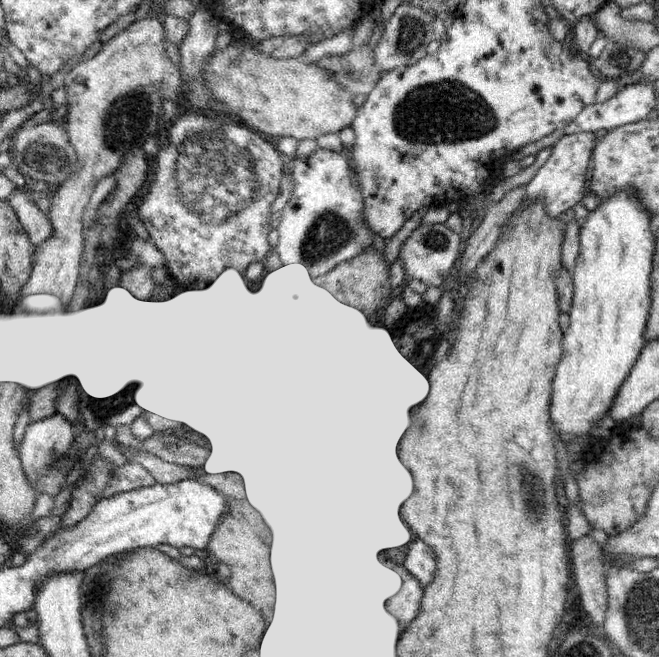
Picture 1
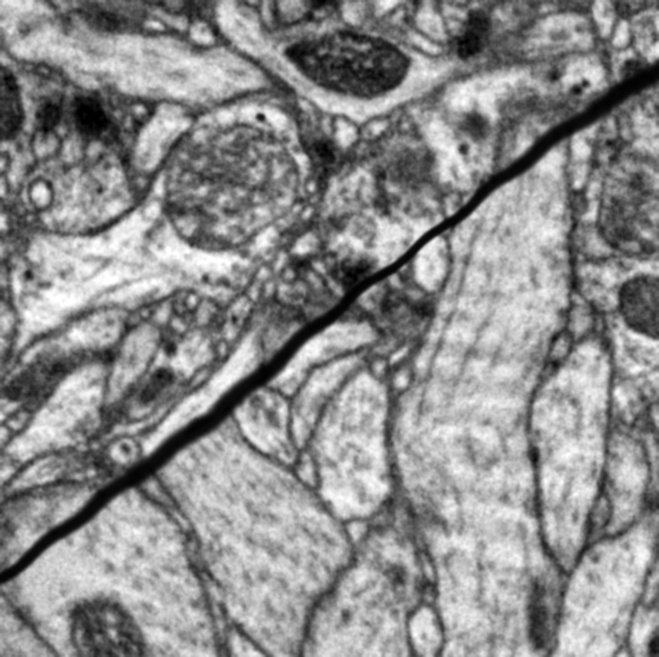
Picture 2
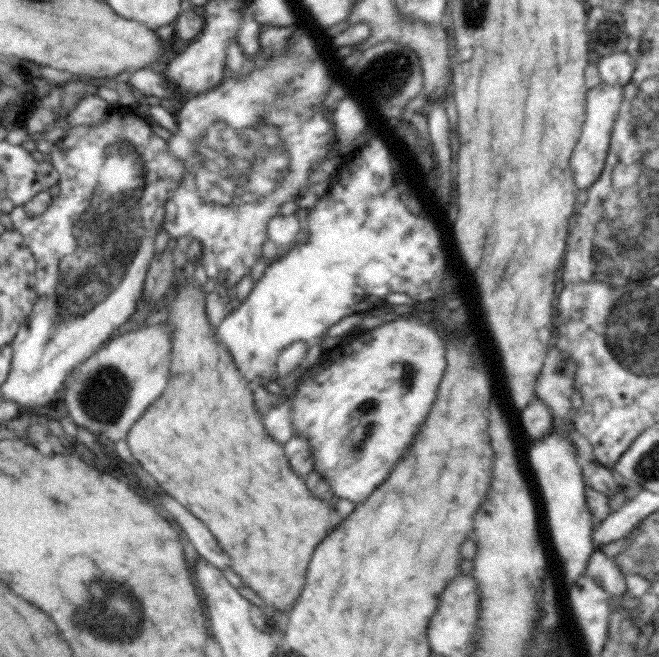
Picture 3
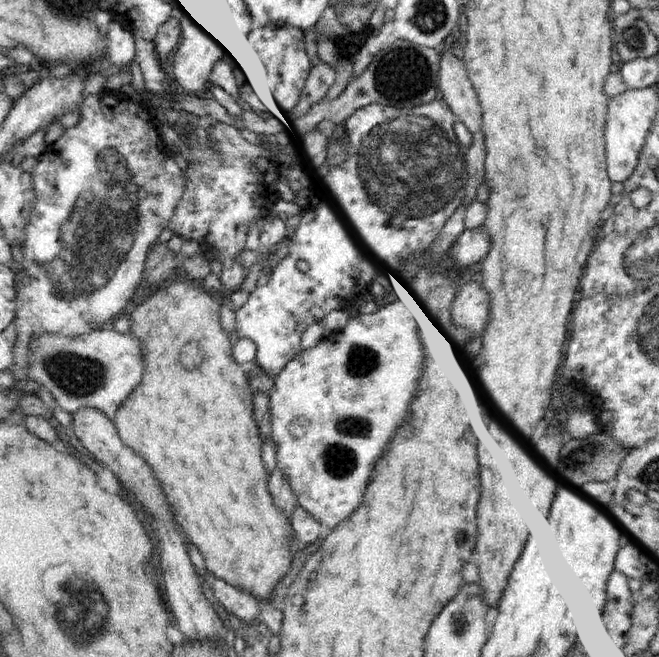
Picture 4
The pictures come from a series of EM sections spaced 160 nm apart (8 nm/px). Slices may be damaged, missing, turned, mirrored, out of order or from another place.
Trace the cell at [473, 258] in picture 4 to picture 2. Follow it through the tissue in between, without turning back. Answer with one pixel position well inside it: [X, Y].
[430, 262]

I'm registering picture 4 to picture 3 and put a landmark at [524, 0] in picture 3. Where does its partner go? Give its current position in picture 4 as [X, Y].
[537, 9]

